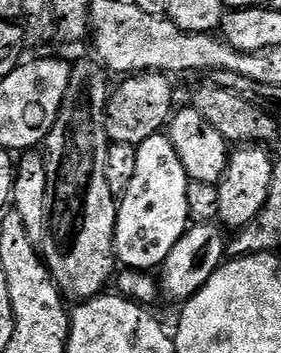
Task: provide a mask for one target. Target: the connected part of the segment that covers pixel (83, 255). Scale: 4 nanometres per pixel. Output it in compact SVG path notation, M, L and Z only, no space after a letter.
M75 60L66 98L44 142L50 210L40 252L50 268L50 277L70 303L91 301L99 296L116 273L114 232L118 201L112 191L108 191L106 174L106 160L112 144L106 133L106 105L112 92L110 80L111 74L101 61Z

